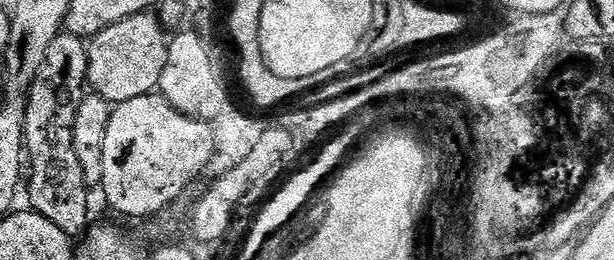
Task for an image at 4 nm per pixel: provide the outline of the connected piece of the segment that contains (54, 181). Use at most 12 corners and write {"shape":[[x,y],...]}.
{"shape":[[62,32],[25,111],[30,209],[70,239],[91,224],[74,150],[86,41]]}

